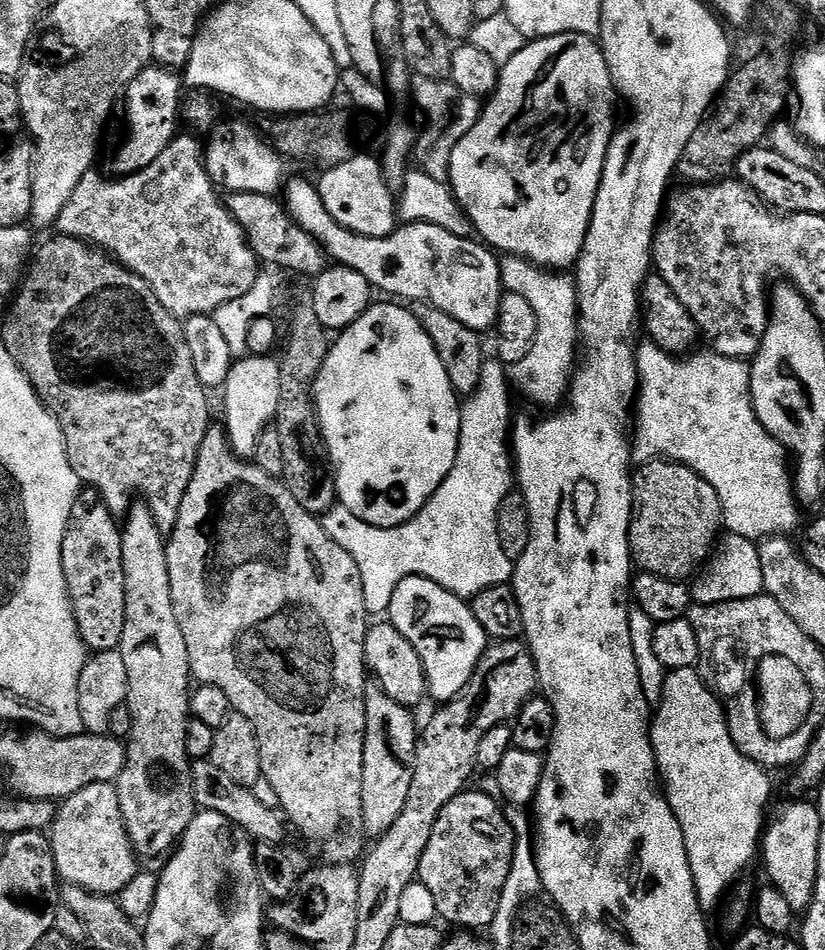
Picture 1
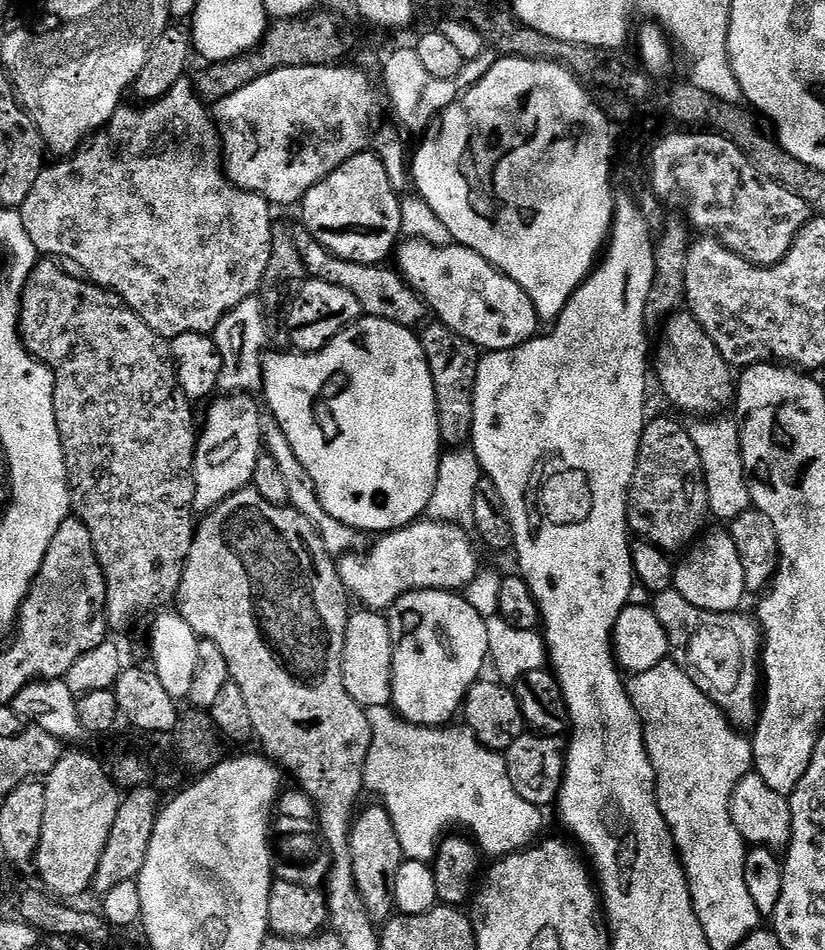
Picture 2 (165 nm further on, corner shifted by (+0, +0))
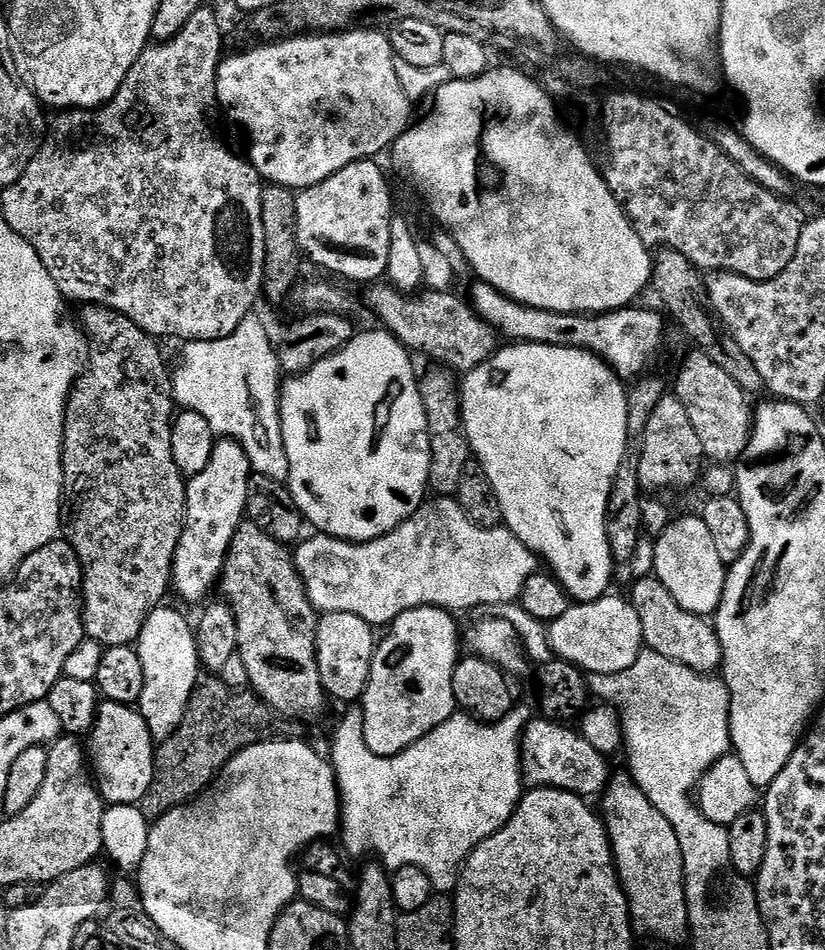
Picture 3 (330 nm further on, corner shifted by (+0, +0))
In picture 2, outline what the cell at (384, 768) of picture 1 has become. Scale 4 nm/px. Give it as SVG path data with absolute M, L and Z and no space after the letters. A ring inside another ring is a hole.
M383 806L375 807L366 809L361 816L359 813L352 825L352 869L366 910L370 910L373 920L384 922L396 912L394 878L398 878L398 870L406 857L390 814Z

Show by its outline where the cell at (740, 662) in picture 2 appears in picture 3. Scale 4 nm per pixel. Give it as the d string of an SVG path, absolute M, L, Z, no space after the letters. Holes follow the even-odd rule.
M655 575L636 580L630 591L634 610L638 610L638 618L642 621L647 651L662 654L662 658L670 658L682 666L690 666L695 672L712 674L721 667L724 655L715 627L705 617L684 610Z

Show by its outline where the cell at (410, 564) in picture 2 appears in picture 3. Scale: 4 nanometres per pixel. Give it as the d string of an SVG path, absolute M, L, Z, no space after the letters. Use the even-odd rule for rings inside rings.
M452 498L429 499L390 534L364 544L312 534L309 540L301 539L295 545L294 559L304 588L308 591L308 601L317 613L356 614L373 626L391 625L406 610L415 608L444 608L447 612L461 614L471 608L479 610L488 604L515 604L522 594L522 586L526 586L528 579L538 571L536 553L528 549L508 527L474 526L474 522L470 522L468 515Z

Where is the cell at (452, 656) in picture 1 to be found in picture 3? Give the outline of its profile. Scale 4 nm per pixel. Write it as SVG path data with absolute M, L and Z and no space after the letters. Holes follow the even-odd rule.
M415 608L406 610L393 620L388 632L376 645L370 666L370 678L362 697L364 741L374 754L396 756L414 742L433 732L442 722L457 715L458 705L451 683L456 664L462 657L462 632L456 629L457 617L444 608Z

